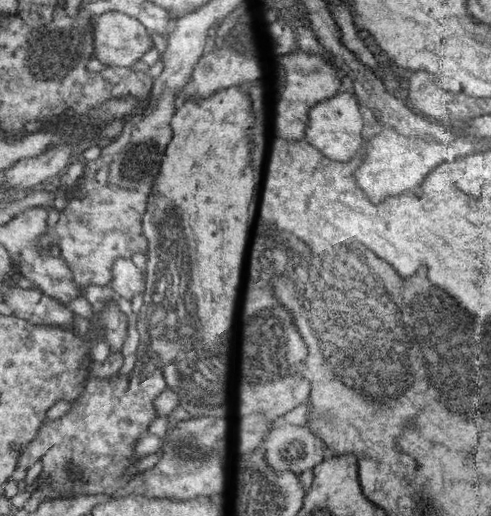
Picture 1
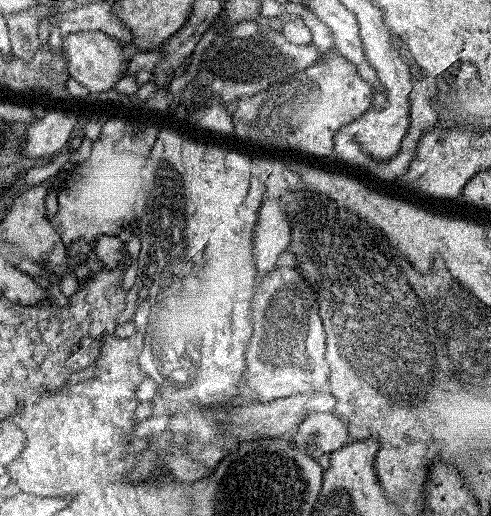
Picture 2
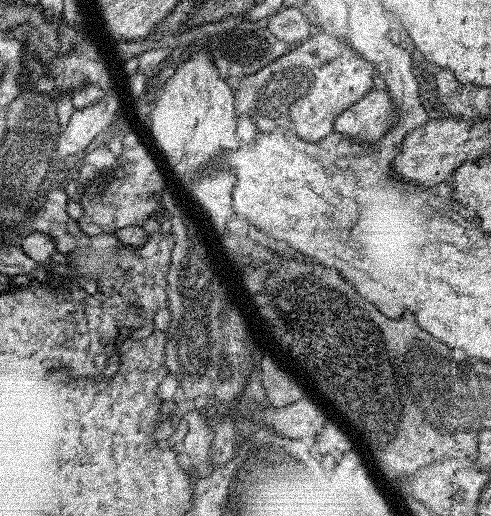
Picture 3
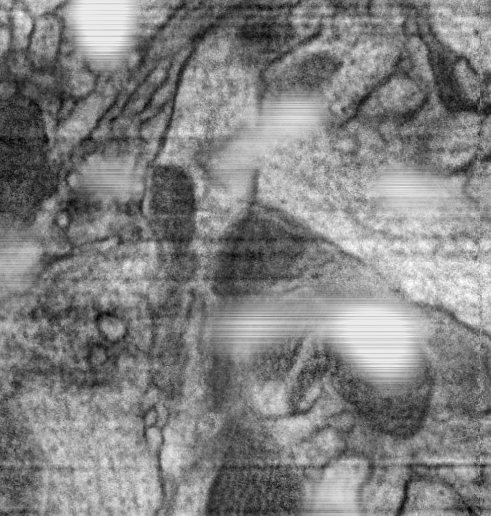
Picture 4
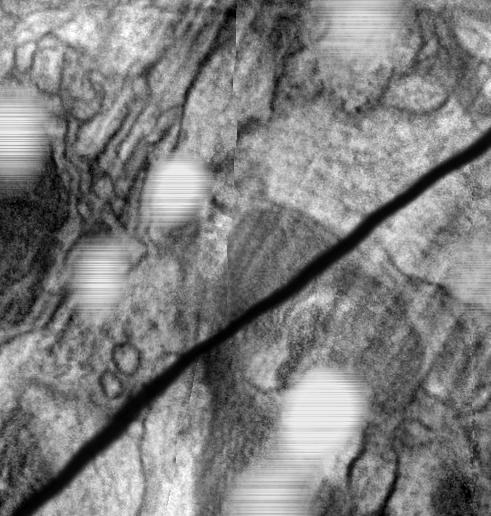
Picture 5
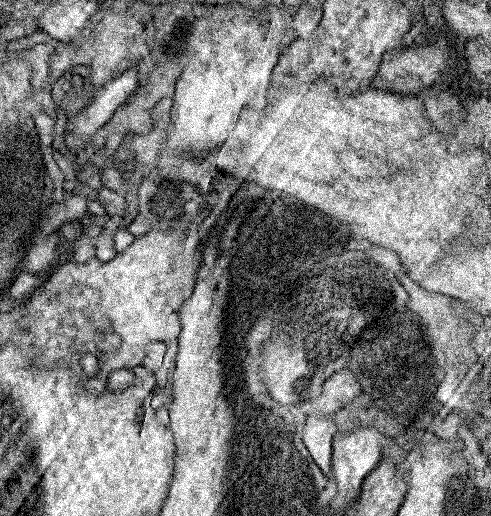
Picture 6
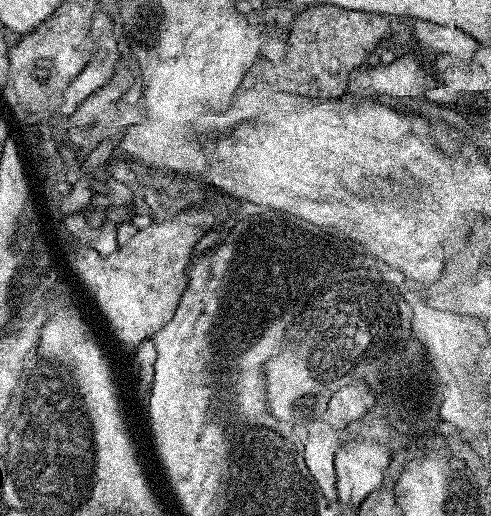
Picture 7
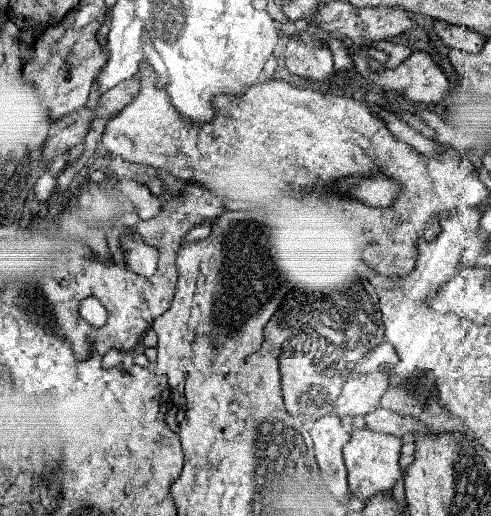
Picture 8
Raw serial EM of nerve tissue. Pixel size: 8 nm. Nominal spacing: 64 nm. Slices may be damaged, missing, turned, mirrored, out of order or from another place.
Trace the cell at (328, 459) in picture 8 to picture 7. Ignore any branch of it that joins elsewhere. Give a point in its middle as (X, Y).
(321, 445)

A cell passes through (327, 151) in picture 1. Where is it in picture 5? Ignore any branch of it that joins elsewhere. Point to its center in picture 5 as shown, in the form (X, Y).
(423, 91)

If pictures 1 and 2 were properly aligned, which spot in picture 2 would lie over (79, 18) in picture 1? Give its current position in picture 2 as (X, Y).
(63, 38)

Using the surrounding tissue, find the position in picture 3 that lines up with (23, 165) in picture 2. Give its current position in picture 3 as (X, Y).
(39, 170)

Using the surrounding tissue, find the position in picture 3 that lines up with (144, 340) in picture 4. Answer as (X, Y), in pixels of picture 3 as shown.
(173, 322)

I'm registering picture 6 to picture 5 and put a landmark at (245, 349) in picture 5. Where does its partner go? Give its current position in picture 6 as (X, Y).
(260, 361)

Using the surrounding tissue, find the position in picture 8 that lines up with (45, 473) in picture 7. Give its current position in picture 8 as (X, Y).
(18, 481)

